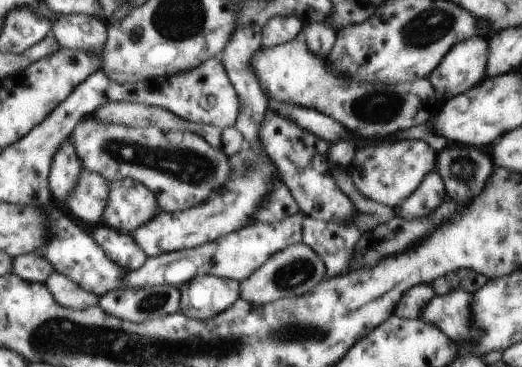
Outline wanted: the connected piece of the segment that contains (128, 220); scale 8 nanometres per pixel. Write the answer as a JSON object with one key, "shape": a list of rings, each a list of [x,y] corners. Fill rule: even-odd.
{"shape":[[[126,177],[111,183],[112,193],[104,223],[125,233],[137,233],[163,209],[156,192],[144,183]]]}

